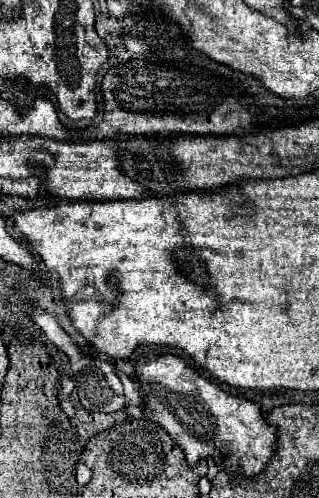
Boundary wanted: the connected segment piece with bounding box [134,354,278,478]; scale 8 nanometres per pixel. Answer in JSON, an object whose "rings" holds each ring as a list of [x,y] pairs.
{"rings":[[[144,354],[136,358],[134,366],[134,378],[138,378],[144,398],[144,416],[170,434],[190,466],[214,458],[216,466],[230,478],[236,472],[244,478],[254,478],[264,470],[274,454],[278,436],[276,426],[264,420],[260,404],[222,392],[210,378],[200,376],[192,364],[172,354]]]}

